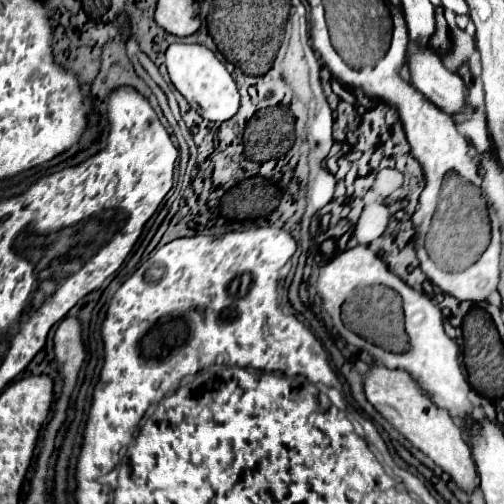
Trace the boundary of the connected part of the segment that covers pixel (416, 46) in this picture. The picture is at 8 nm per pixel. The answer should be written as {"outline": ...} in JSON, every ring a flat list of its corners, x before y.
{"outline":[[408,43,408,69,414,87,446,113,462,111,466,85,460,75,452,75,426,43]]}

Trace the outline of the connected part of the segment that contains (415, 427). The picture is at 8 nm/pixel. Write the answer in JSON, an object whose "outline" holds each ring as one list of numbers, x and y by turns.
{"outline":[[372,365,364,375,364,395,368,403,396,429,400,431,416,449,428,455,438,467,442,467,456,485,472,493,478,487,478,473,474,459,470,455,470,445,462,437,462,429,452,421,450,413,438,407,428,393,420,389,414,377,404,369,388,369,384,365]]}

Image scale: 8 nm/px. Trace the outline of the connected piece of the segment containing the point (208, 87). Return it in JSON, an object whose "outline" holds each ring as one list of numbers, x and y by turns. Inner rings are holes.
{"outline":[[172,43,166,53,166,67,168,75,174,83,174,87,186,97,188,105,198,111,204,119,210,121,226,121,232,115,236,115,240,107,240,95,236,89,236,83,232,75,226,71,226,67,216,59,216,55,206,45,184,45,184,43]]}

